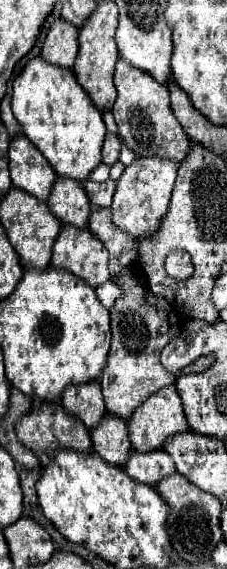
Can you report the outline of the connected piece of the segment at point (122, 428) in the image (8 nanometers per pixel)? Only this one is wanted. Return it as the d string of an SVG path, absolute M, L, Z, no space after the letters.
M113 414L101 418L101 426L91 430L91 442L93 450L109 464L123 466L129 458L131 442L127 438L127 424L123 418L113 418Z

